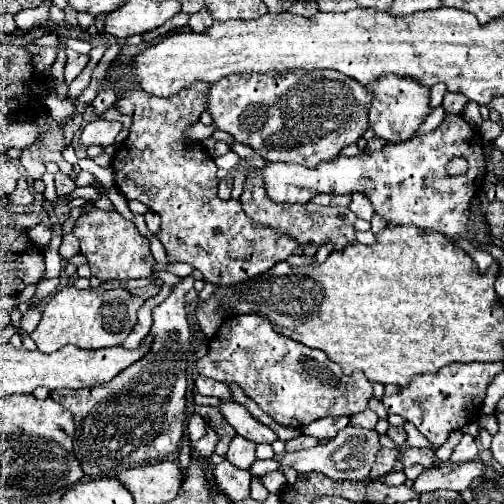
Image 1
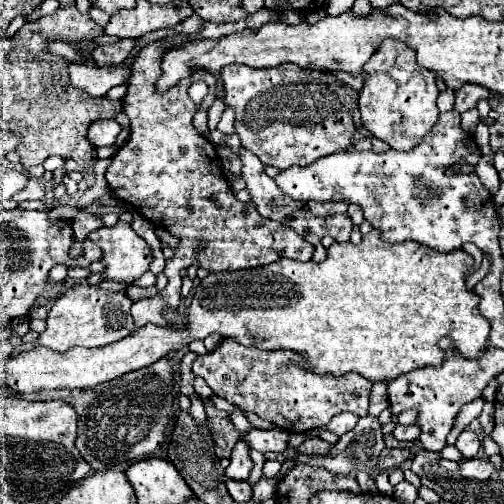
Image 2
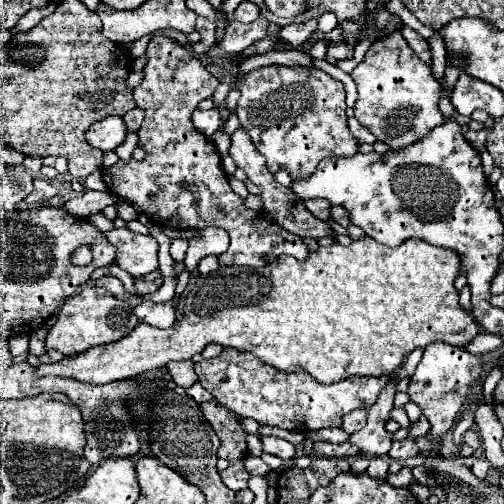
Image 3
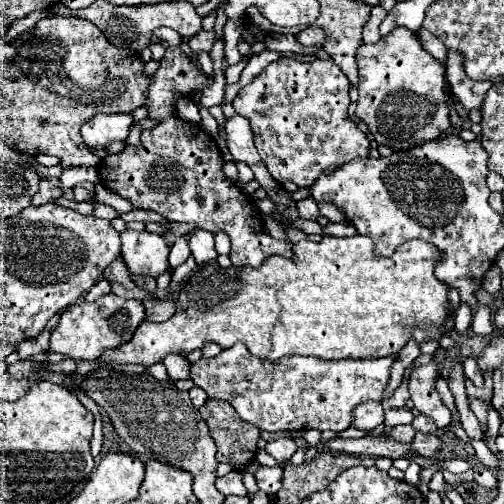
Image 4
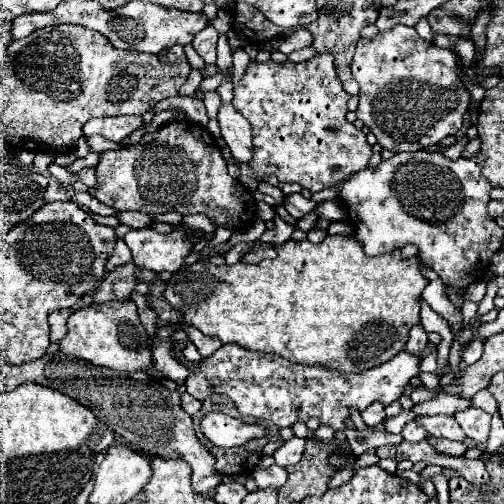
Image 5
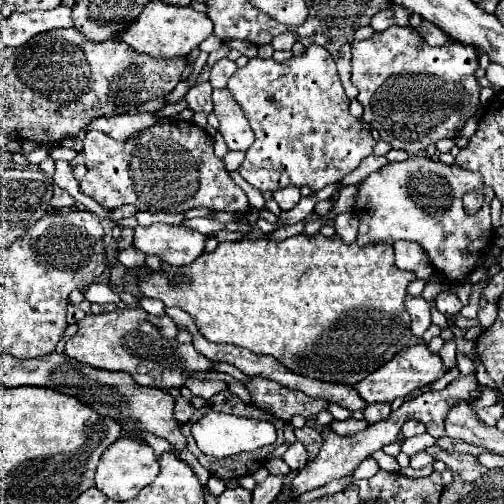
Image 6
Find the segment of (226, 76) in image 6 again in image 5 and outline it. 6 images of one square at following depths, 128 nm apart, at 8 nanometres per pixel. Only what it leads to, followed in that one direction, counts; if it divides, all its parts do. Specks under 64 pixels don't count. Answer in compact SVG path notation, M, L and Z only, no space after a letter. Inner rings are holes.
M224 34L218 38L218 58L216 58L216 66L218 66L220 72L232 70L232 52L228 48L228 40L226 40ZM232 76L228 78L228 80L224 80L218 88L216 88L216 92L220 94L220 98L222 103L229 104L233 100L233 89L234 89L234 82L232 82Z

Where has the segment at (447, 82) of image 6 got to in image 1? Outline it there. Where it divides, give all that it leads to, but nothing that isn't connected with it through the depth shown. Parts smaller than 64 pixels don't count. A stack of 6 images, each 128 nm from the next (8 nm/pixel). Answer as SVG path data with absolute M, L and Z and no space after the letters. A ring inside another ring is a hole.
M384 74L376 82L366 86L372 92L372 102L368 108L368 124L378 138L386 142L404 142L416 136L420 124L424 124L430 114L430 88L418 84L408 76Z

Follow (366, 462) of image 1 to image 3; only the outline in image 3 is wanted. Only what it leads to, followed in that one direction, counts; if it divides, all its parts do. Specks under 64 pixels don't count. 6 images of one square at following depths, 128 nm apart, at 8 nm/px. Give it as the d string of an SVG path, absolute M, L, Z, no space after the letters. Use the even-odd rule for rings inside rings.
M388 382L380 390L374 406L370 408L366 426L360 432L354 432L350 436L350 442L356 444L366 456L384 456L384 454L388 454L388 448L394 442L394 436L390 432L386 432L386 428L384 428L384 422L390 416L390 410L394 406L392 404L394 396L396 396L396 382Z

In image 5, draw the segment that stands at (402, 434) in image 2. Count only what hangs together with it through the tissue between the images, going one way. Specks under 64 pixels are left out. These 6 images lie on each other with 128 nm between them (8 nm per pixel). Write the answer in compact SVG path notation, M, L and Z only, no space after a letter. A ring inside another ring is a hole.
M438 414L438 416L420 416L418 422L424 424L424 428L434 438L448 438L448 440L458 440L458 442L466 440L464 430L460 428L460 424L456 422L454 416L444 416L444 414Z

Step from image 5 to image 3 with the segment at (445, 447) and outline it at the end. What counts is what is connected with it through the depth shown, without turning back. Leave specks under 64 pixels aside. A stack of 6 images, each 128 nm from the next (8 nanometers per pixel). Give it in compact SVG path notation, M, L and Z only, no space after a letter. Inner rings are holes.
M408 436L406 440L392 444L392 448L388 452L388 458L392 458L392 460L408 460L408 458L414 458L418 454L420 454L420 448L416 446L416 438Z

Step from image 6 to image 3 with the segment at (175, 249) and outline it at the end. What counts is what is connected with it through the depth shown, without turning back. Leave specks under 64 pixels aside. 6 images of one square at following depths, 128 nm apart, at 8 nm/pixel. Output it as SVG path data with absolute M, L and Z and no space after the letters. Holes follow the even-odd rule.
M114 228L106 236L118 248L116 264L134 278L158 270L158 242L152 236L142 236L128 228Z

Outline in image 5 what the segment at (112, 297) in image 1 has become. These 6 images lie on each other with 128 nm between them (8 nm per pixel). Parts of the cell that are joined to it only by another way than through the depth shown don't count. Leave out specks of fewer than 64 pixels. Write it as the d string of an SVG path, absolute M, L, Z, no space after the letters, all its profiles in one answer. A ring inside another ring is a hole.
M106 302L100 306L88 306L76 310L68 320L68 334L60 340L60 352L82 358L94 366L104 366L118 372L148 372L154 366L152 344L146 336L144 326L140 324L136 304L126 302Z

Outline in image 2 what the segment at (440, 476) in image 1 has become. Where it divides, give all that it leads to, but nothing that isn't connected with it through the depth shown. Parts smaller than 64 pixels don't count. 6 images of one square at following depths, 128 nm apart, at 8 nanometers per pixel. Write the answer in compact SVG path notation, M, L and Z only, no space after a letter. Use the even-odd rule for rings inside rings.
M464 460L460 464L460 474L464 478L474 478L474 480L488 480L492 476L496 468L490 464L490 462L484 462L484 460Z

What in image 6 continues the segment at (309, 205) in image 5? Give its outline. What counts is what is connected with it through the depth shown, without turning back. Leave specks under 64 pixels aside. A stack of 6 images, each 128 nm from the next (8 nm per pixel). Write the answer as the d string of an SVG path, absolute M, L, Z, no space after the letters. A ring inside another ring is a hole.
M288 186L288 188L280 188L276 192L272 192L272 198L278 202L278 206L282 210L292 210L298 202L300 202L300 188L296 186Z

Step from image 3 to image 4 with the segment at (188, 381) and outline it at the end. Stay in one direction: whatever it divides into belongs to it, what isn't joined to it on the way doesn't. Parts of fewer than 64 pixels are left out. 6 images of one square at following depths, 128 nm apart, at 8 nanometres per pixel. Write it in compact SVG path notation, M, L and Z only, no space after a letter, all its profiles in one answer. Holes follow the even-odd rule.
M170 354L162 362L164 362L166 370L168 370L168 376L172 376L174 380L186 380L190 376L190 362L180 358L178 354Z

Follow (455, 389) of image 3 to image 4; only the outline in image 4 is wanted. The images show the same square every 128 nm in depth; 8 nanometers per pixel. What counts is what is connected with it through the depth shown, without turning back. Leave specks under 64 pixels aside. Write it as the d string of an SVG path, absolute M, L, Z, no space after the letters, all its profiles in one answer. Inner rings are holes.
M438 348L434 354L434 360L430 364L424 364L424 366L418 366L416 370L412 370L410 384L408 384L414 406L422 414L430 416L438 428L446 428L450 422L450 412L442 404L438 392L434 390L436 374L440 374L444 370L444 358L446 358L446 350Z

